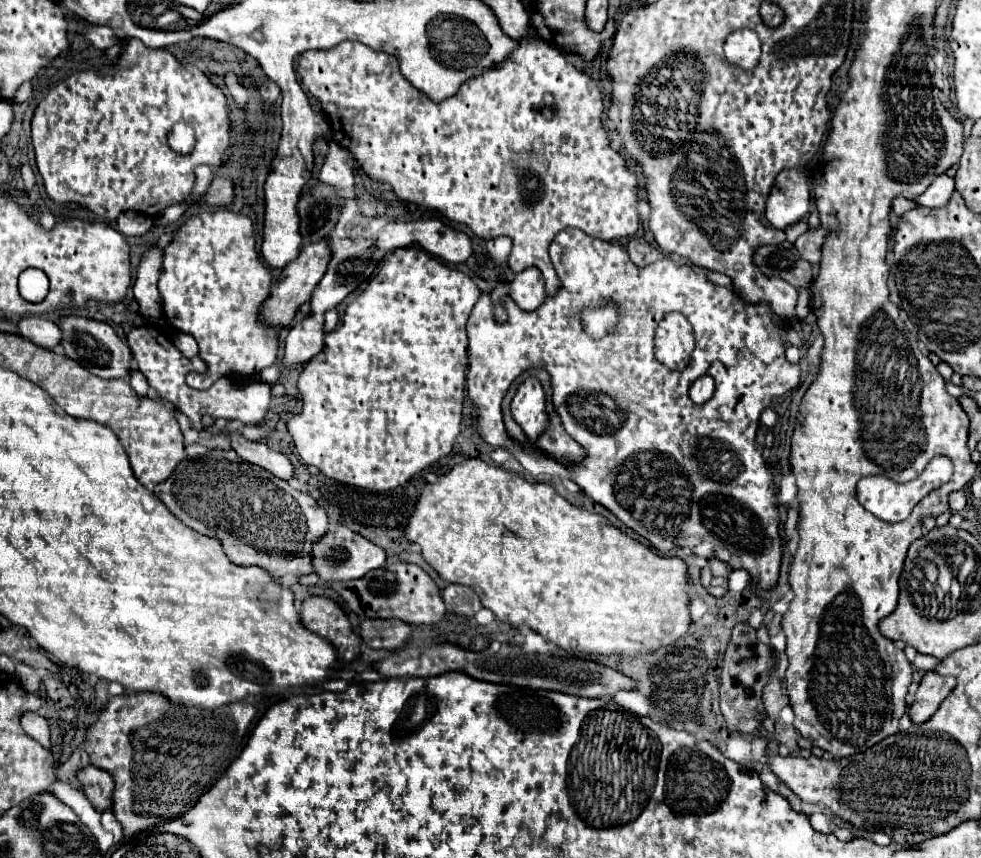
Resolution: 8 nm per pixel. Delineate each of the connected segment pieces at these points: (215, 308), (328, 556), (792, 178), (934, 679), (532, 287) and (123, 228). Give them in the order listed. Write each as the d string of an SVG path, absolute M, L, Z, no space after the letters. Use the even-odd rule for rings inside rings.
M228 209L202 211L190 217L176 231L174 241L164 249L164 265L158 279L162 311L178 331L196 339L200 349L198 355L208 365L206 373L186 375L186 383L194 389L208 389L226 373L258 375L264 367L270 367L276 361L278 337L270 327L264 327L258 321L258 309L270 295L272 275L270 269L260 261L252 235L252 221L246 215L238 215Z
M340 525L338 531L328 533L324 539L314 543L312 549L312 565L316 569L316 575L324 581L350 581L350 579L360 579L372 569L380 569L386 563L386 553L382 547L374 545L372 541L364 539L362 535L350 531L348 527Z
M807 168L780 171L766 199L766 219L776 229L784 229L800 221L808 213L808 205L811 204L810 192Z
M928 671L922 681L920 687L916 691L916 699L910 707L910 719L914 723L924 723L928 721L940 707L940 703L950 695L950 691L954 689L956 679L954 677L942 677L934 671Z
M530 267L530 269L518 273L510 281L508 295L524 311L532 311L532 309L540 307L544 303L544 299L546 299L544 279L542 279L540 271L536 271L536 267Z
M134 211L122 213L116 223L118 223L118 231L126 237L144 235L148 229L152 229L152 219L140 215L140 213L134 213Z

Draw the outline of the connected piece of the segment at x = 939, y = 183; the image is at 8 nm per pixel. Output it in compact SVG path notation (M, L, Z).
M938 175L930 187L924 191L924 195L916 197L916 205L926 205L926 207L942 207L948 203L948 197L954 191L954 179L948 175Z

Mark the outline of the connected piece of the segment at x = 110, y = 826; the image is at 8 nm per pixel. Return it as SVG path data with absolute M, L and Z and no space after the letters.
M106 809L106 811L102 813L102 825L104 825L104 829L106 829L106 831L112 831L112 833L116 835L116 839L118 839L118 841L122 839L122 827L120 827L120 823L116 821L116 817L112 815L112 811L110 811L110 809Z

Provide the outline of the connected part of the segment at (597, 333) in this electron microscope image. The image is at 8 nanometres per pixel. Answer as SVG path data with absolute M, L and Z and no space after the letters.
M604 305L600 309L594 309L594 311L584 311L582 313L582 327L584 331L590 335L590 337L604 337L608 335L614 325L616 325L616 307L610 307L610 305Z

